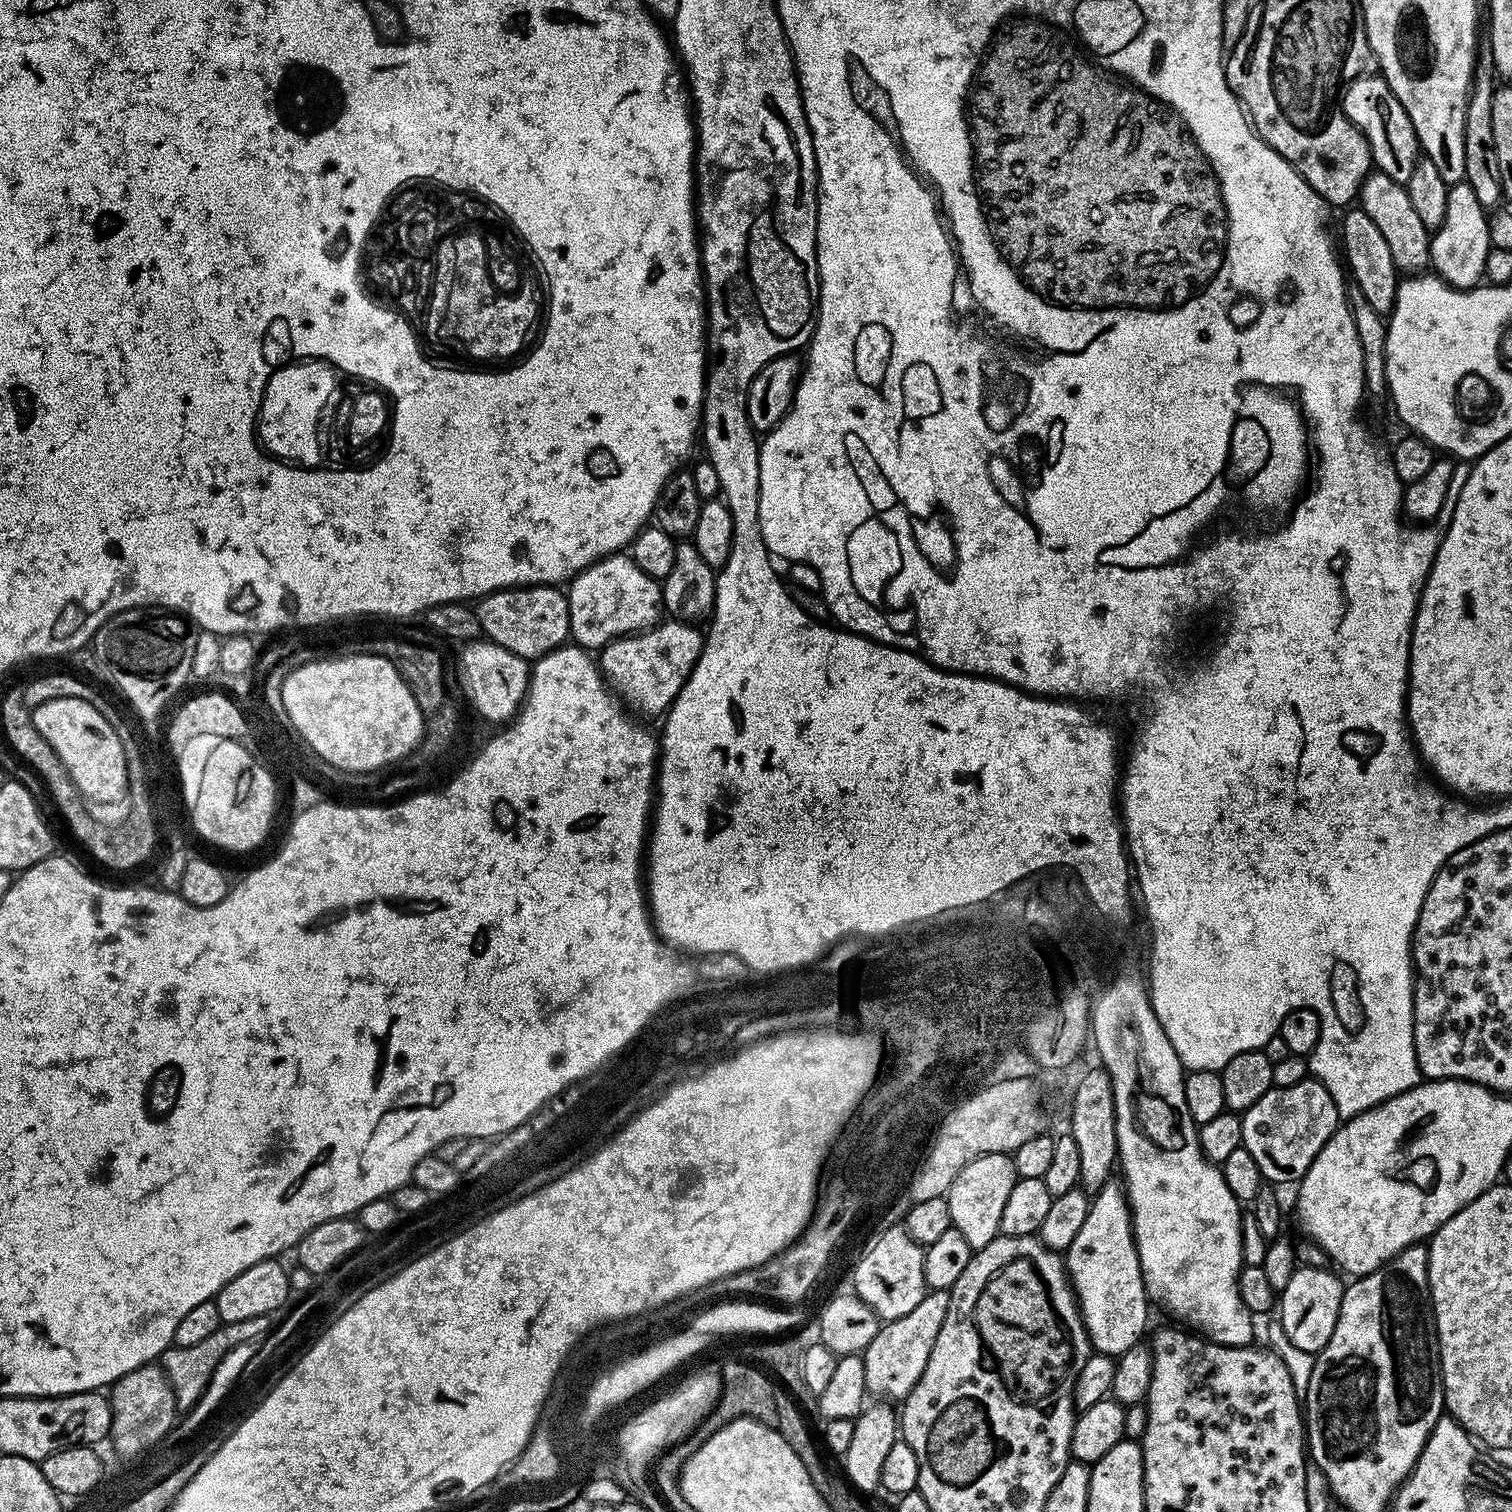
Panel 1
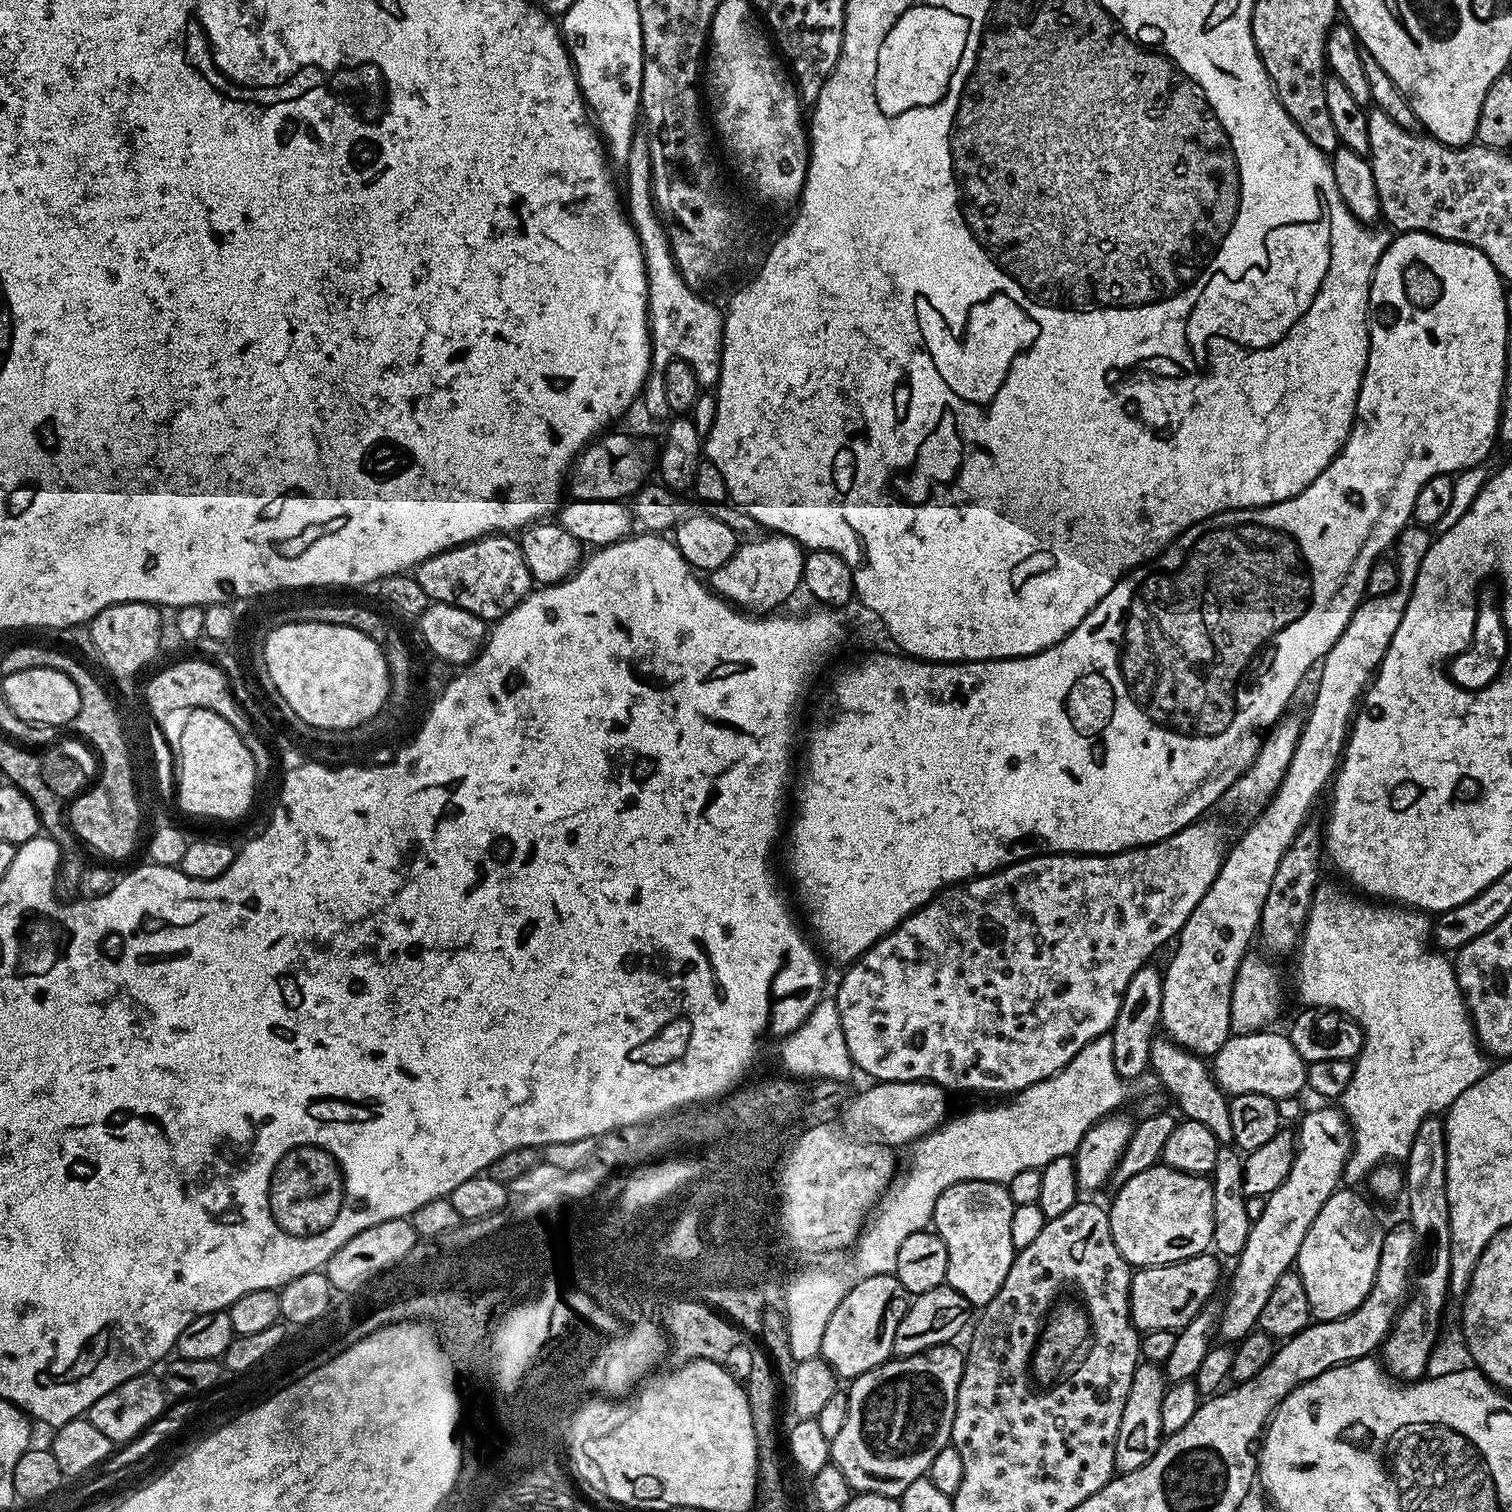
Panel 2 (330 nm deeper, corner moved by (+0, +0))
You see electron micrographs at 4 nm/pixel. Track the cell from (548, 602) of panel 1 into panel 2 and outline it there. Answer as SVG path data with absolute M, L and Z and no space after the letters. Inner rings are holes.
M512 534L484 536L481 540L472 540L468 544L434 554L416 565L414 575L418 586L422 586L422 590L426 590L429 601L461 608L485 622L502 619L506 613L519 606L534 588L532 575L526 566L526 558L522 558L520 541Z

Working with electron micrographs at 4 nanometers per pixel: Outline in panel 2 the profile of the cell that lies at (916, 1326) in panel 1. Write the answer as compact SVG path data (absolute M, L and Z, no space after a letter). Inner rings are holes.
M951 1343L936 1344L913 1356L889 1358L847 1385L848 1413L842 1430L830 1441L831 1463L842 1470L853 1493L873 1492L899 1498L915 1479L927 1473L938 1450L949 1447L958 1398L958 1386L964 1373L965 1353Z

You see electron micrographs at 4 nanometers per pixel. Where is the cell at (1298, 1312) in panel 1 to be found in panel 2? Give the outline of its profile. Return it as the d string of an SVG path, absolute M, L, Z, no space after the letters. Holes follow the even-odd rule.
M1341 1187L1318 1210L1318 1218L1314 1218L1294 1265L1302 1278L1302 1286L1306 1286L1306 1298L1316 1320L1342 1318L1370 1294L1384 1234L1375 1210L1351 1187Z

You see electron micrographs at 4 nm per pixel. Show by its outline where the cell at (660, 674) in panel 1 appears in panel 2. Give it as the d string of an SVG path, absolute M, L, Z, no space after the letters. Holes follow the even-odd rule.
M764 534L759 538L748 538L737 547L736 553L727 562L707 573L706 583L722 599L728 601L729 604L735 604L737 608L749 614L772 614L779 609L776 608L779 604L786 603L796 591L798 593L801 591L805 555L802 545L789 536Z

